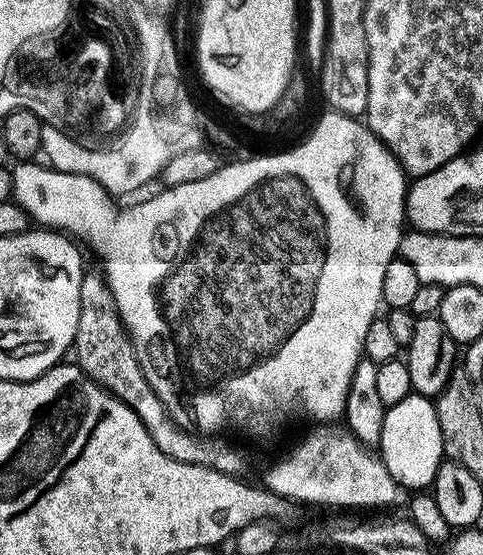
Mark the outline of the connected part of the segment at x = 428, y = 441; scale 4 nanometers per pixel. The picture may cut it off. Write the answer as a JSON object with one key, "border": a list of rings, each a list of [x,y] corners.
{"border":[[[412,393],[405,401],[401,401],[401,405],[388,410],[385,417],[385,429],[383,430],[381,458],[384,465],[389,469],[389,473],[398,481],[400,488],[412,487],[410,490],[415,493],[434,488],[435,478],[443,467],[445,456],[443,438],[441,437],[441,421],[437,421],[437,409],[432,400],[426,399],[423,395]]]}

